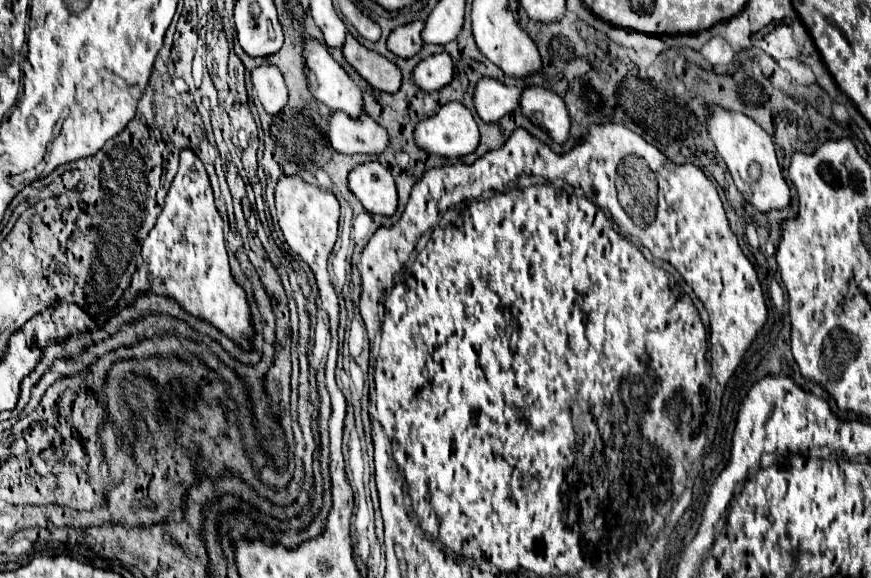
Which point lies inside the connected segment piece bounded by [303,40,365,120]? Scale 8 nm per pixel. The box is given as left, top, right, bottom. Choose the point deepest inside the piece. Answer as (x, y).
(328, 82)

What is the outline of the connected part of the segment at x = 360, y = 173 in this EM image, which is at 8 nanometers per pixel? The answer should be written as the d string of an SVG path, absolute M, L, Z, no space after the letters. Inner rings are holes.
M379 162L357 166L349 174L351 192L369 214L393 216L397 210L397 188L391 172Z

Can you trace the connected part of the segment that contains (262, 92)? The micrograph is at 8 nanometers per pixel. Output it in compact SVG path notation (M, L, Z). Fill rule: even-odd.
M265 64L251 72L251 82L257 98L267 114L277 116L287 104L287 86L277 66Z

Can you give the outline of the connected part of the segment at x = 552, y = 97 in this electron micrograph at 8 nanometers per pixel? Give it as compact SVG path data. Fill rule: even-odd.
M529 86L521 94L521 112L537 124L541 130L545 130L553 142L565 144L569 138L569 112L565 102L551 90Z

